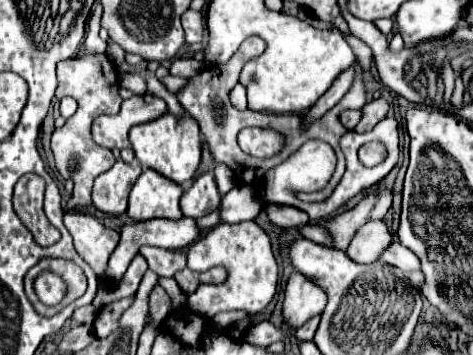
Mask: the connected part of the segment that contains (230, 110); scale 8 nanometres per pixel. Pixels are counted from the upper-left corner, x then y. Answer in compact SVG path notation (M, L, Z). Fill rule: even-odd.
M252 36L247 38L239 47L239 52L223 66L205 66L203 72L199 72L195 78L189 80L189 84L177 94L179 102L183 104L183 108L197 120L199 128L201 128L201 134L205 136L213 156L217 162L223 162L227 164L235 174L237 174L237 180L243 182L243 184L253 184L253 186L259 186L261 184L261 178L263 178L263 172L267 172L269 168L281 164L283 160L287 160L301 144L305 144L307 140L313 140L313 138L319 138L319 140L325 140L327 144L333 146L335 154L337 154L337 168L333 172L333 178L329 180L329 184L333 184L333 188L339 184L343 172L345 172L345 156L339 148L339 140L341 136L347 132L347 128L341 126L339 122L339 114L341 110L347 110L347 108L363 108L363 104L367 102L367 92L365 92L365 84L363 84L363 70L361 70L361 64L355 60L355 80L349 88L349 92L341 98L341 102L337 106L333 106L319 122L313 122L307 130L301 130L301 116L297 114L265 114L265 112L253 112L253 110L245 110L245 112L239 112L237 108L233 108L233 104L229 102L229 92L233 90L233 86L237 84L239 80L239 72L243 68L243 64L255 56L261 55L266 48L265 42L257 37ZM241 128L269 128L269 130L279 130L281 136L287 136L287 142L283 146L283 150L271 158L255 158L255 156L249 156L245 154L239 144L237 144L237 134Z

